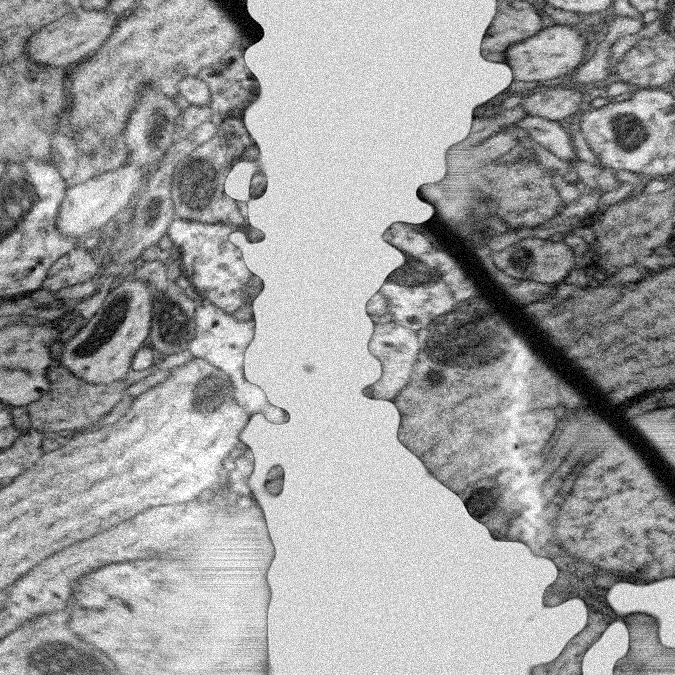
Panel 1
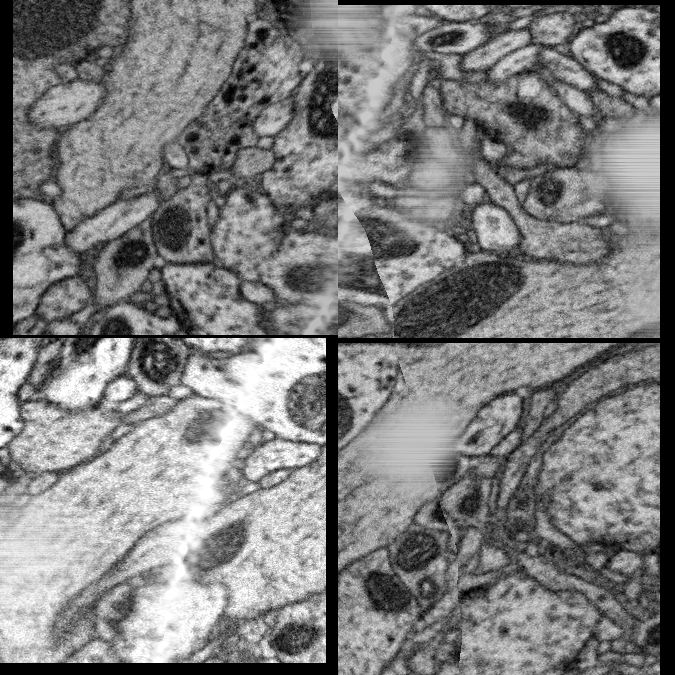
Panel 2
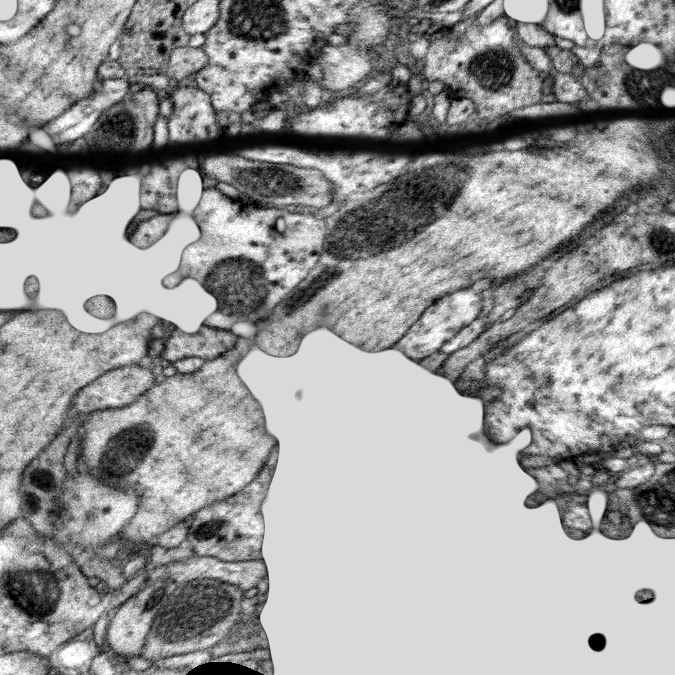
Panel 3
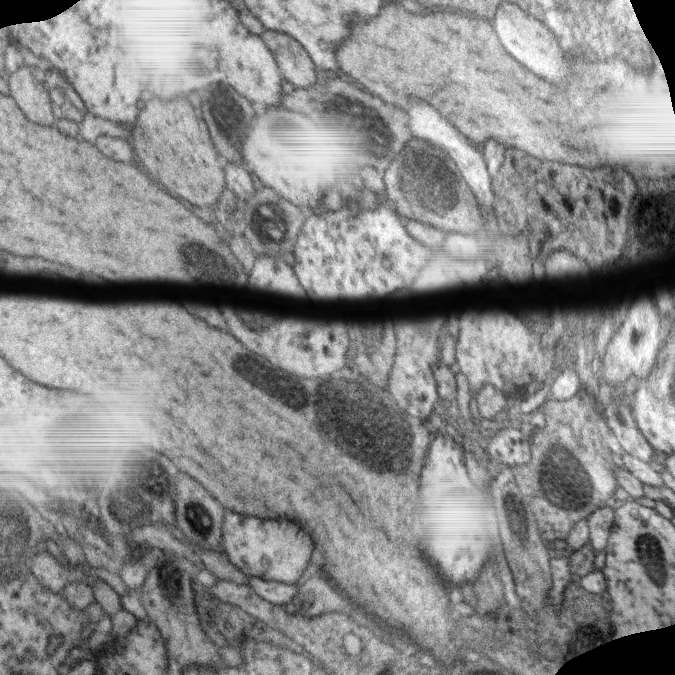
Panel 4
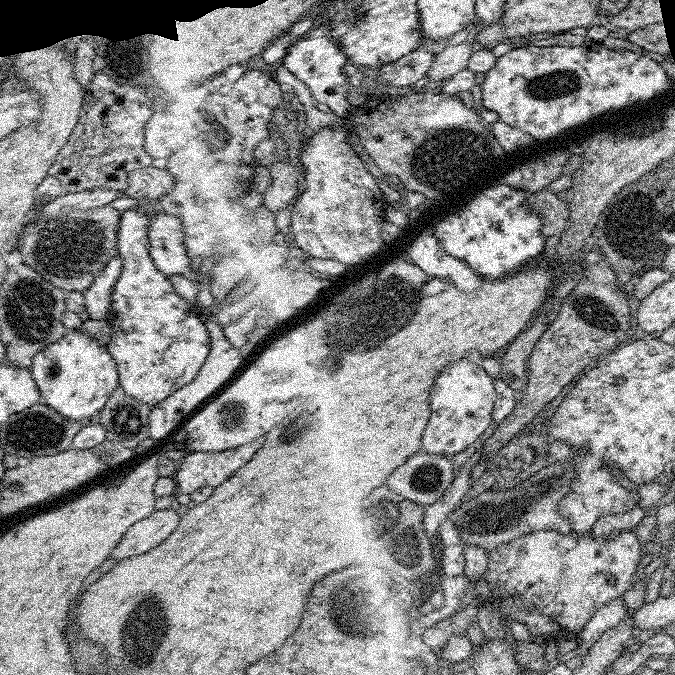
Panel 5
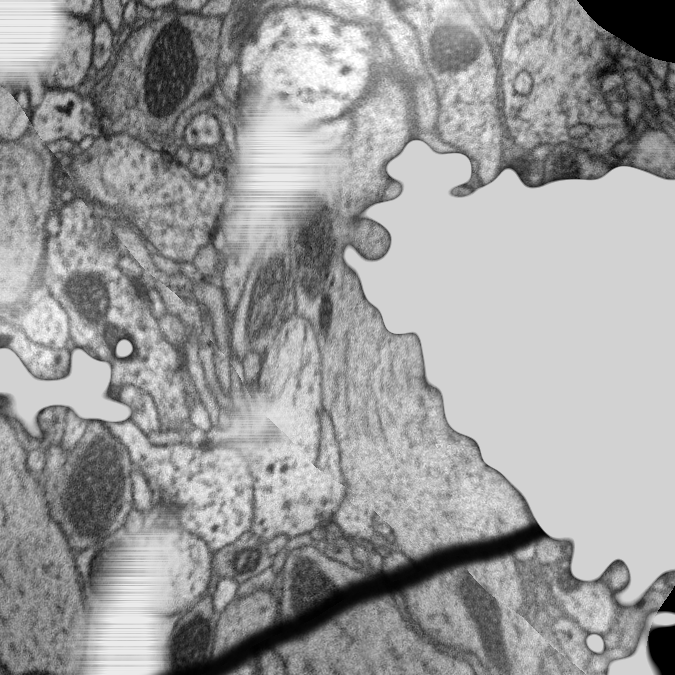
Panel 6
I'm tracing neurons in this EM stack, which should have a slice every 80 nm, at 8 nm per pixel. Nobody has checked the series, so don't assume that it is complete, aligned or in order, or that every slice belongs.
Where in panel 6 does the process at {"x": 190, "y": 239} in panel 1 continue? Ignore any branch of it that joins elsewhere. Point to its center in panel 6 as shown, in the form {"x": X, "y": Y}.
{"x": 214, "y": 488}

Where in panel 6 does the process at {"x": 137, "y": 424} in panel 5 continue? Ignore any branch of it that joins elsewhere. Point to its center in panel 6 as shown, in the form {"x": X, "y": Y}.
{"x": 244, "y": 557}

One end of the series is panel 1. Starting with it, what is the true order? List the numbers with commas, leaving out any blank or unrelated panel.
1, 2, 3, 4, 5, 6

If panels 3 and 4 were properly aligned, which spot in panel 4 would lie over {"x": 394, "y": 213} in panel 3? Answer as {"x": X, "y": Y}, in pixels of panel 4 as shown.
{"x": 368, "y": 422}

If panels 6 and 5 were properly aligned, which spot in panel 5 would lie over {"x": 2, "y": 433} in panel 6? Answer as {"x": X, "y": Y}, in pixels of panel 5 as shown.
{"x": 51, "y": 142}

